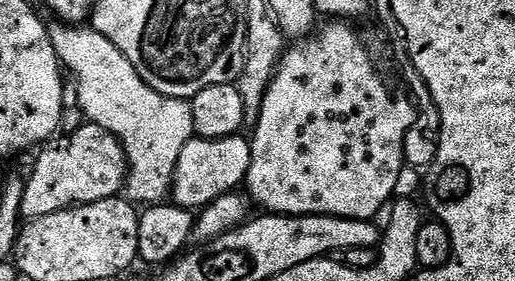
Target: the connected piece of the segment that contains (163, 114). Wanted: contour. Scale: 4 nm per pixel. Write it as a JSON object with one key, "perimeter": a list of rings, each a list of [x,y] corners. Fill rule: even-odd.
{"perimeter":[[[64,28],[52,34],[52,46],[56,57],[65,67],[76,73],[80,81],[80,106],[89,123],[106,128],[124,146],[124,154],[128,158],[128,176],[126,194],[133,203],[160,204],[169,197],[172,189],[172,177],[178,164],[178,156],[182,156],[182,148],[194,137],[192,128],[192,108],[187,101],[179,98],[168,98],[159,94],[140,76],[140,71],[132,65],[131,60],[120,51],[106,36],[99,34],[95,28]]]}

